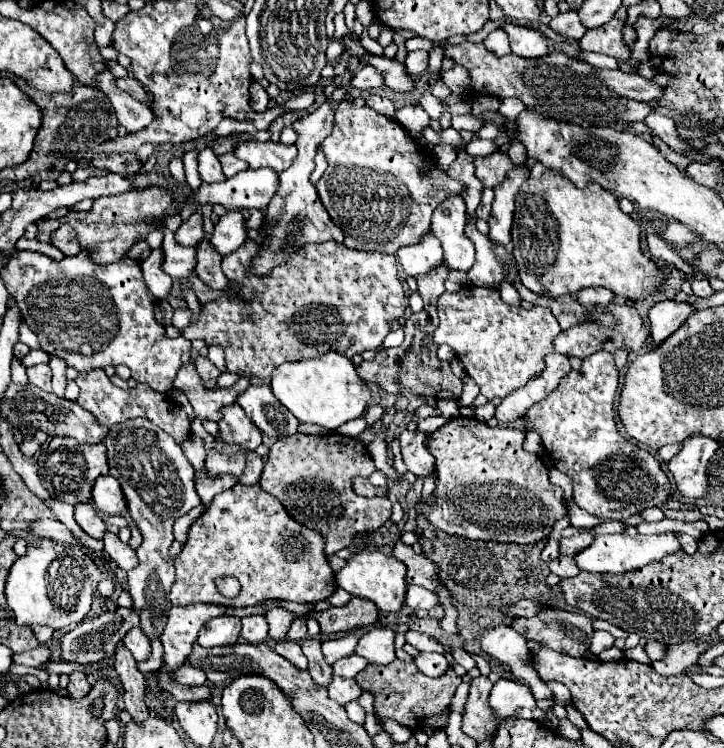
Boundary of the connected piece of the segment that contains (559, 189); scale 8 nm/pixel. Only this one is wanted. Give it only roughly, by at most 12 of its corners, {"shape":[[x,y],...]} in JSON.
{"shape":[[535,162],[515,200],[521,284],[635,302],[665,274],[617,198]]}

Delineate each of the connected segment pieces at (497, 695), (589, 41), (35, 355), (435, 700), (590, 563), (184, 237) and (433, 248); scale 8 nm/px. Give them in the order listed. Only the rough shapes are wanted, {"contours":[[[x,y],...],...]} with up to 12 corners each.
{"contours":[[[493,684],[489,706],[501,722],[541,720],[545,712],[525,684]],[[613,20],[587,30],[579,46],[613,58],[629,58],[621,28]],[[31,350],[21,364],[31,366],[39,362],[49,362],[45,350]],[[398,658],[355,676],[379,720],[445,728],[461,678]],[[673,532],[599,534],[581,572],[621,574],[679,550]],[[197,210],[181,224],[175,238],[197,246],[203,238],[203,214]],[[433,234],[397,252],[407,276],[421,276],[443,262]]]}

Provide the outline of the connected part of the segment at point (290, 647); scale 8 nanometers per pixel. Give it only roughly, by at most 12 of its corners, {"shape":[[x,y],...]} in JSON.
{"shape":[[281,640],[275,652],[293,662],[295,668],[307,670],[307,658],[299,642]]}

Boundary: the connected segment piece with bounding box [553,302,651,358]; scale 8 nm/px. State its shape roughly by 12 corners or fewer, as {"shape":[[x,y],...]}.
{"shape":[[611,302],[615,326],[589,318],[563,330],[553,348],[587,358],[597,350],[639,352],[651,332],[633,304]]}

